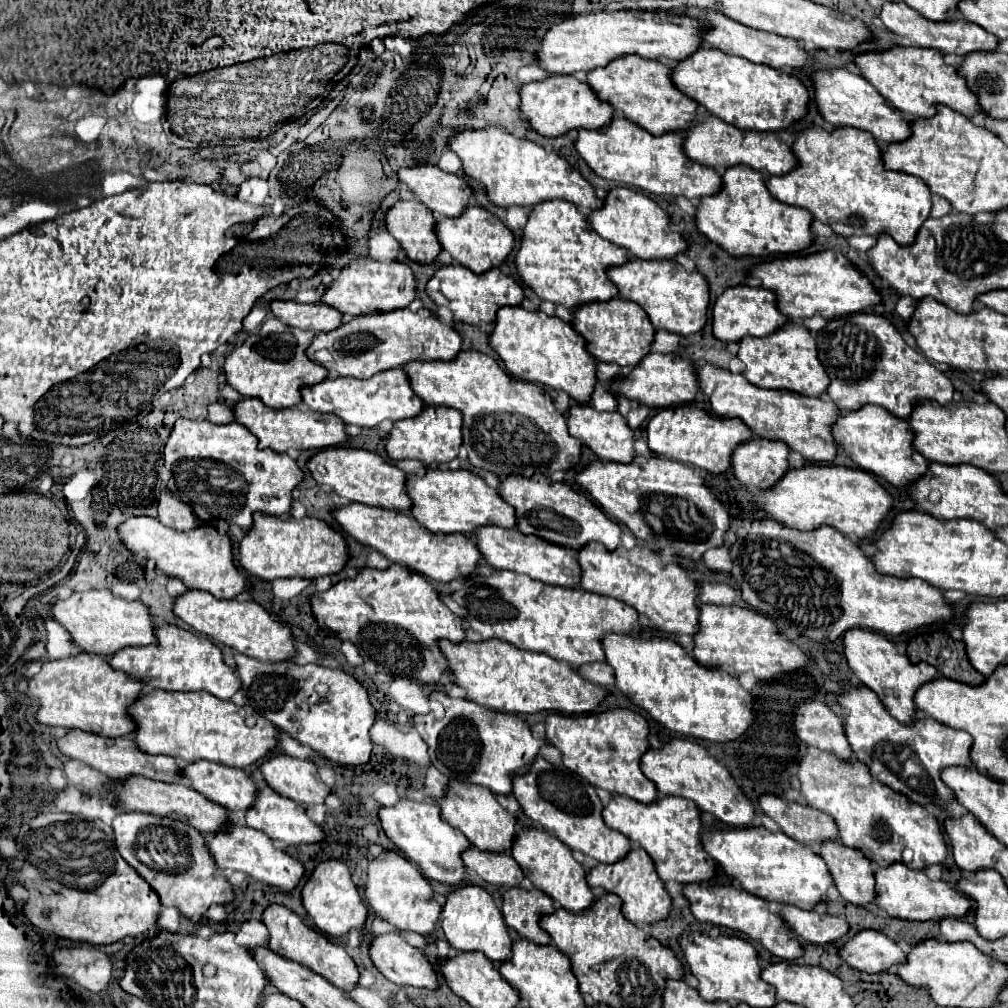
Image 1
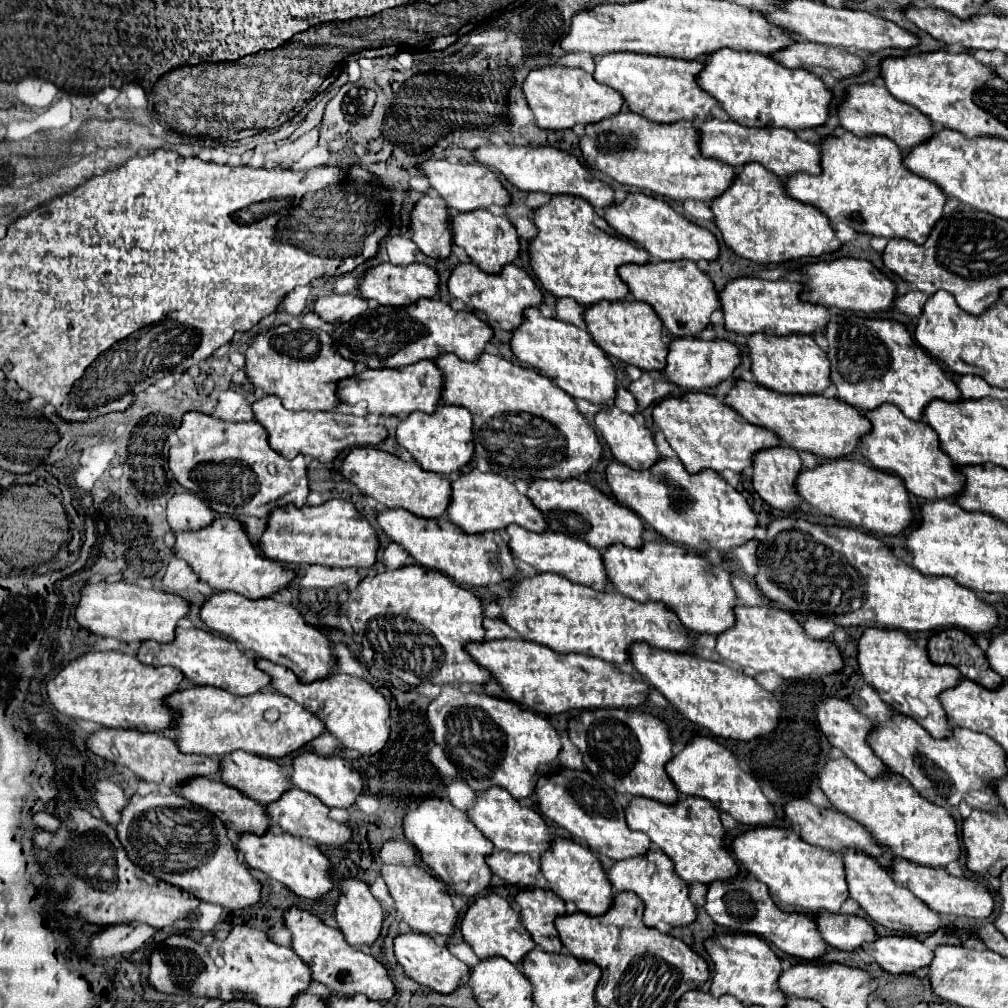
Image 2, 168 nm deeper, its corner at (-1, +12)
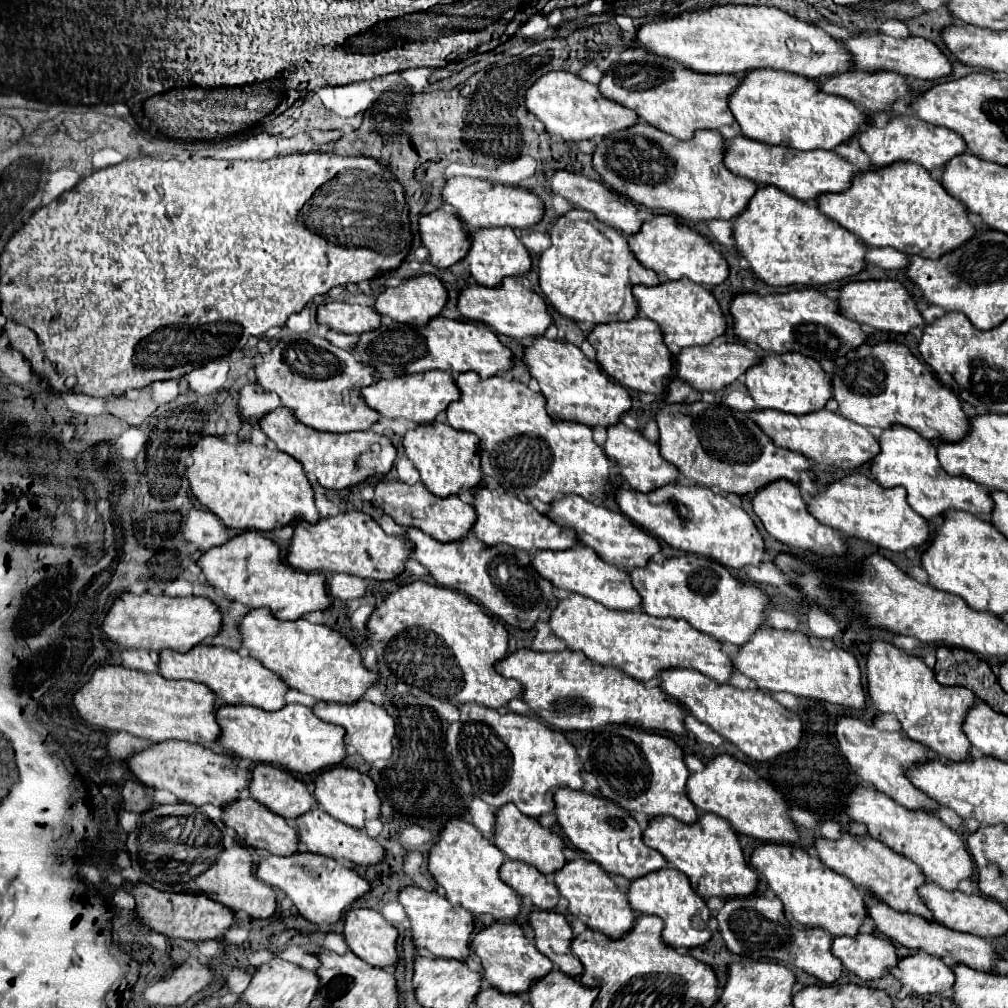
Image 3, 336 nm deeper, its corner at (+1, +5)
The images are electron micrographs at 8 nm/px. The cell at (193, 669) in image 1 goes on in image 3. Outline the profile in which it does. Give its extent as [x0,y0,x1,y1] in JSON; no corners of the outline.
[160,645,288,711]

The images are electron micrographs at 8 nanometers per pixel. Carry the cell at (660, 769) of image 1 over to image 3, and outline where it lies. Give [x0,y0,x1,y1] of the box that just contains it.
[688,755,800,845]

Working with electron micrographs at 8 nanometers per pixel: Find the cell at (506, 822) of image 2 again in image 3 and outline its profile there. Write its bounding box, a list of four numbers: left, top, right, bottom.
[494,803,568,875]

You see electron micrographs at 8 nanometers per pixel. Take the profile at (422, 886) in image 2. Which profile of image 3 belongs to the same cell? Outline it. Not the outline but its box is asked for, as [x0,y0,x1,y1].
[398,887,474,961]

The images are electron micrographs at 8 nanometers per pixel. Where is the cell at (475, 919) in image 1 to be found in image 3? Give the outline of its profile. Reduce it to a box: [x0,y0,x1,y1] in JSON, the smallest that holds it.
[474,923,554,995]

